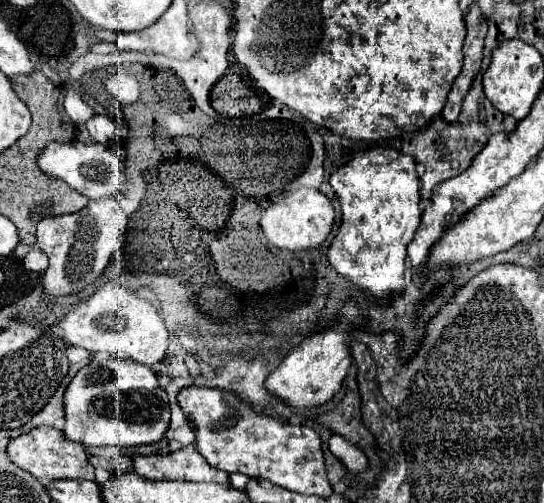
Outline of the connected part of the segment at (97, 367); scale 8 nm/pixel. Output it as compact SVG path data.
M93 360L81 368L65 392L65 438L83 446L147 446L159 442L171 420L167 392L153 370L131 360Z

